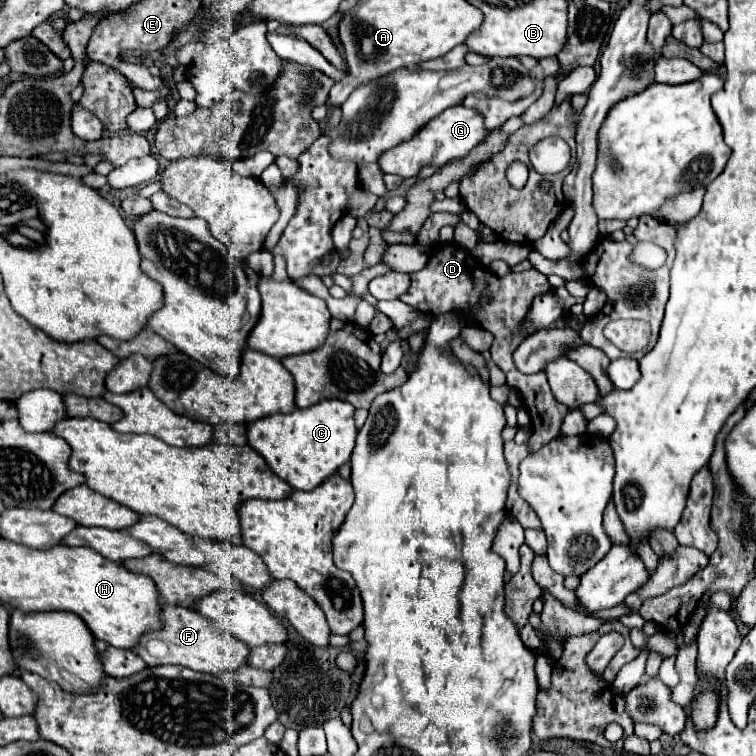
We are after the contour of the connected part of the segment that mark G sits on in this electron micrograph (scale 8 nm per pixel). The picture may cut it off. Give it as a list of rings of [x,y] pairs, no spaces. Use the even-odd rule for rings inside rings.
[[[464,105],[448,107],[434,119],[430,119],[410,141],[402,141],[402,145],[396,145],[394,149],[388,149],[378,159],[378,165],[384,173],[396,173],[402,177],[416,177],[422,167],[426,165],[444,165],[450,159],[460,159],[466,153],[470,153],[484,137],[488,135],[488,129],[484,129],[482,115],[474,109],[466,109]]]

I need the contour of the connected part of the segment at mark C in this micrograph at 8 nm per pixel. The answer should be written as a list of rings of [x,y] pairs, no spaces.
[[[322,399],[306,409],[294,409],[290,413],[268,415],[246,425],[248,445],[256,449],[270,469],[282,477],[288,485],[300,491],[318,487],[324,479],[334,475],[340,465],[350,461],[350,453],[356,443],[354,405],[340,399]]]

